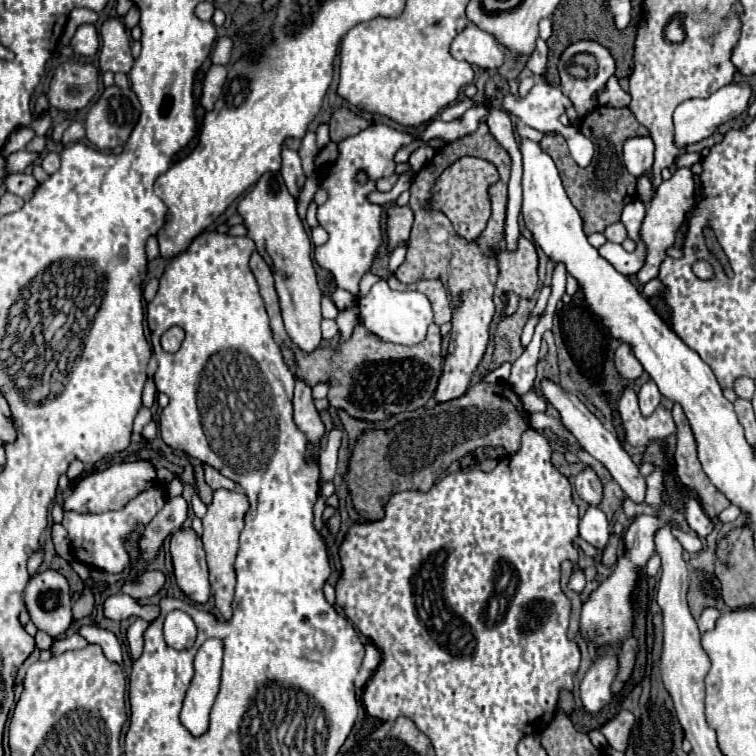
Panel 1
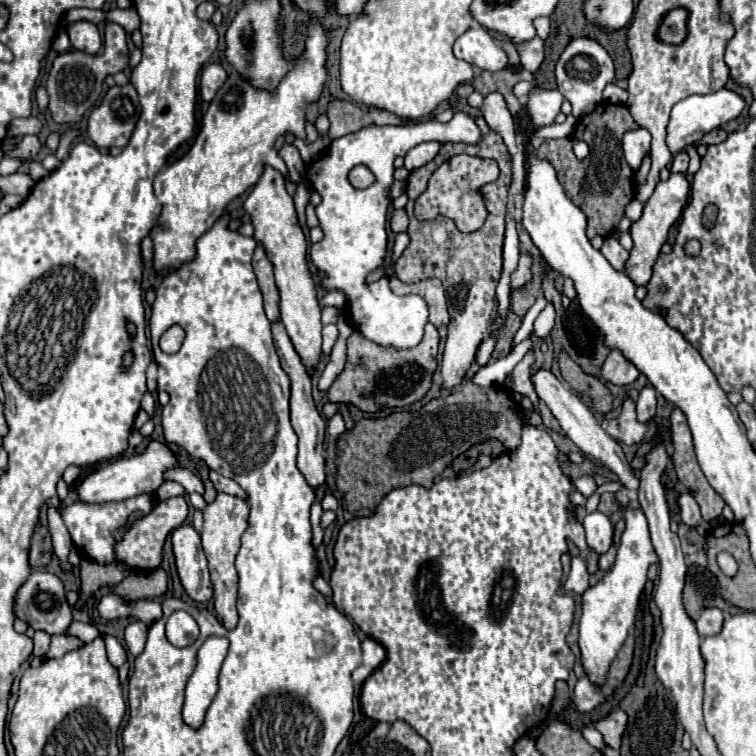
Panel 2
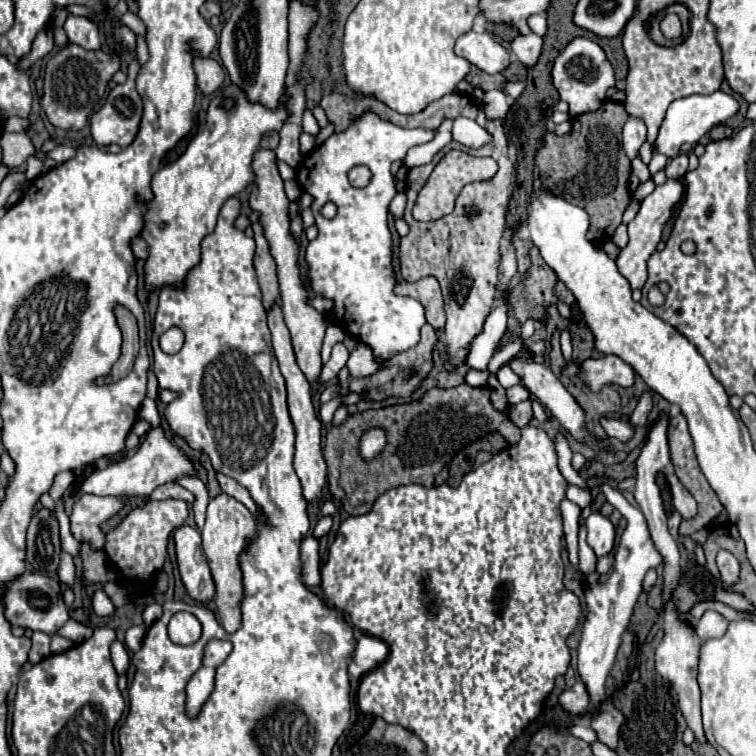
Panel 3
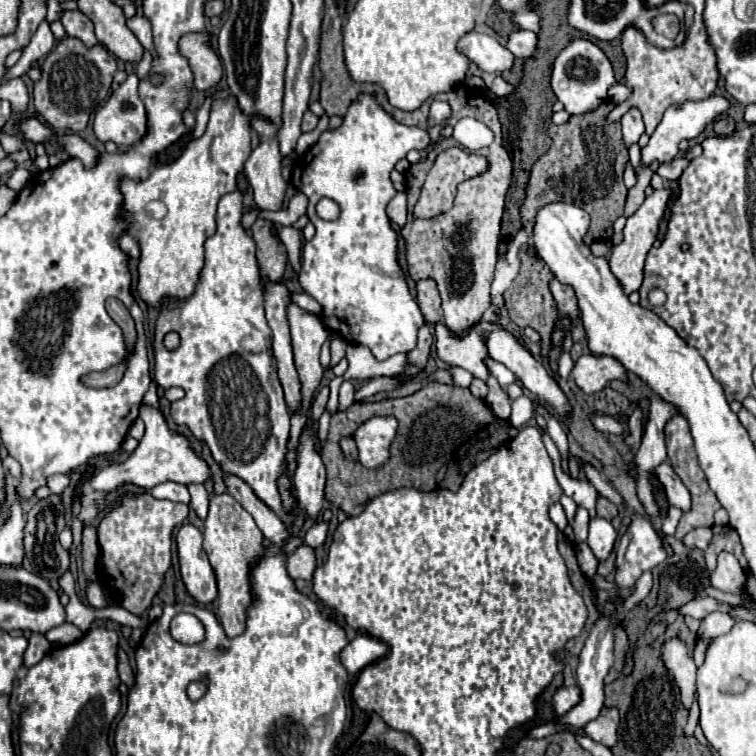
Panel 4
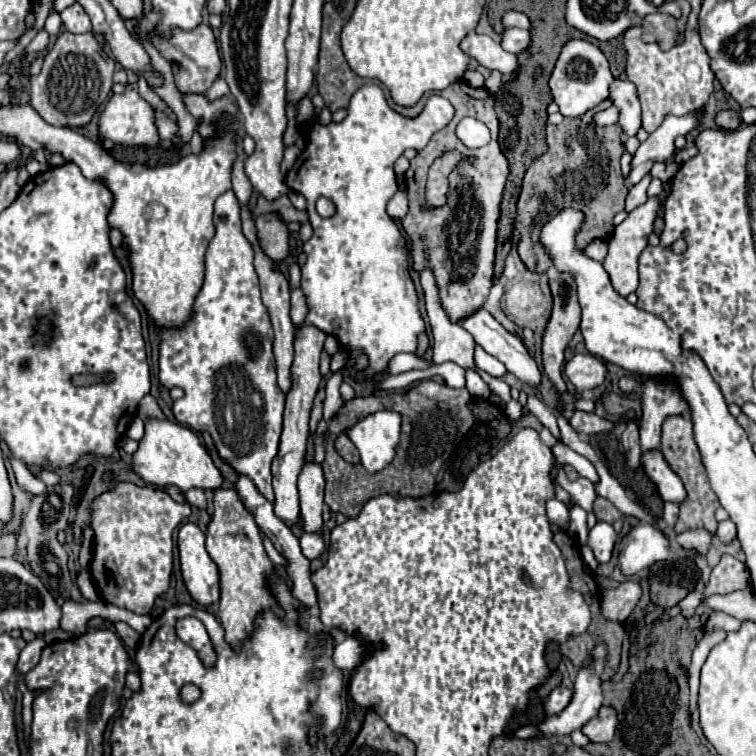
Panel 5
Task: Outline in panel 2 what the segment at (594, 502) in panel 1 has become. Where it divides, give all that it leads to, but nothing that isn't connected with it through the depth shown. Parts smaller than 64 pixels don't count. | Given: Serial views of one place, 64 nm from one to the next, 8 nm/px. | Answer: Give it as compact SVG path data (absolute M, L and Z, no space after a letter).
M582 476L582 478L576 478L576 480L574 480L574 486L576 486L576 490L580 490L584 496L590 496L590 494L594 492L594 488L596 488L596 482L594 482L594 478Z

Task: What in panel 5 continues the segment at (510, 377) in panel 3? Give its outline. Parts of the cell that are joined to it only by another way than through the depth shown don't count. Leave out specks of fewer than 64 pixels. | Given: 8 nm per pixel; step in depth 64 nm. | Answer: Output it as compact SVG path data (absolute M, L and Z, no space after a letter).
M476 346L476 352L474 352L474 364L476 364L476 368L478 368L478 370L484 370L484 372L488 372L488 374L492 374L492 376L496 376L496 378L500 378L500 376L504 376L504 374L506 374L504 364L502 364L500 360L496 360L494 356L486 354L480 346Z

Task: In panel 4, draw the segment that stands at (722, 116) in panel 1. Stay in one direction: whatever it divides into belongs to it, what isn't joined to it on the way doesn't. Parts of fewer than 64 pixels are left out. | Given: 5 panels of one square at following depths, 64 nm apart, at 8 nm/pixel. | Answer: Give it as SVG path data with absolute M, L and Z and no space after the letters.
M710 96L706 100L700 102L684 102L682 106L670 106L662 118L662 122L658 124L658 128L654 130L654 134L650 136L650 142L640 150L642 154L642 166L650 166L652 162L670 162L676 154L678 154L678 142L680 140L692 140L696 138L710 120L724 116L728 108L728 102L722 96Z

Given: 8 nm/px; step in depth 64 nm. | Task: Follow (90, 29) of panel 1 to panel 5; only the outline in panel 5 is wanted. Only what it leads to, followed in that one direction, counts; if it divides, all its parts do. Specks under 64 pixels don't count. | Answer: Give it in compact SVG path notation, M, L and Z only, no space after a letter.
M72 4L68 6L62 14L62 24L68 32L72 34L84 34L84 32L92 32L92 24L90 24L90 16L84 12L84 8L80 8L80 4Z

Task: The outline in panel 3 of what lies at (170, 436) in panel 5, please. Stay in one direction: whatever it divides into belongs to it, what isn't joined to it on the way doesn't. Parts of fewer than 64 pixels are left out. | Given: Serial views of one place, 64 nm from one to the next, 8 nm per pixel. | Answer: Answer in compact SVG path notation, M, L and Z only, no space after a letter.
M146 398L142 402L140 418L150 424L150 430L144 436L136 454L132 454L126 460L114 462L110 466L106 466L104 470L96 470L94 474L90 474L82 484L84 492L98 494L98 496L148 496L148 494L152 494L152 490L156 486L162 486L166 482L174 482L182 476L198 478L198 470L194 468L194 462L178 446L174 446L172 440L164 434L164 430L160 426L160 414L156 410L154 400Z

